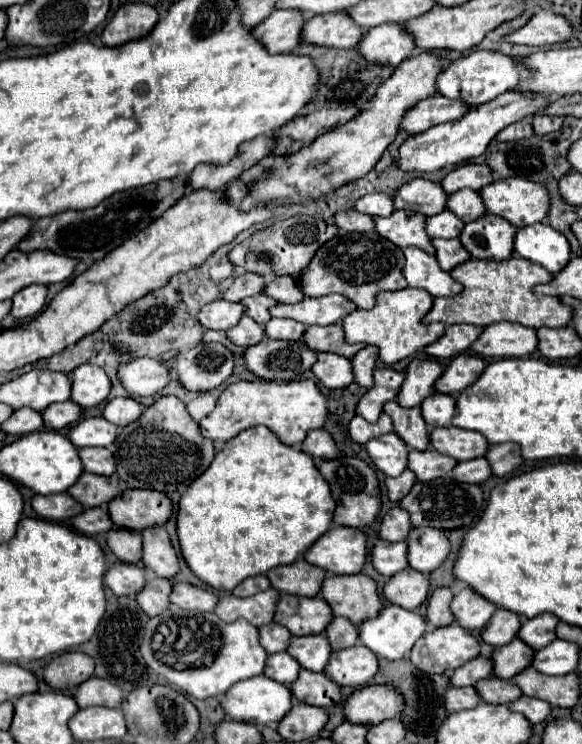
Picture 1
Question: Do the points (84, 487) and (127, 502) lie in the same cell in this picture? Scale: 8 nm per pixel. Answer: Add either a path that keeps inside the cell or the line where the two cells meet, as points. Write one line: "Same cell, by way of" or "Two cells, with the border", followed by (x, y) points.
Two cells, with the border (108, 507), (108, 505), (115, 498), (121, 496), (121, 494), (125, 492), (126, 489)

